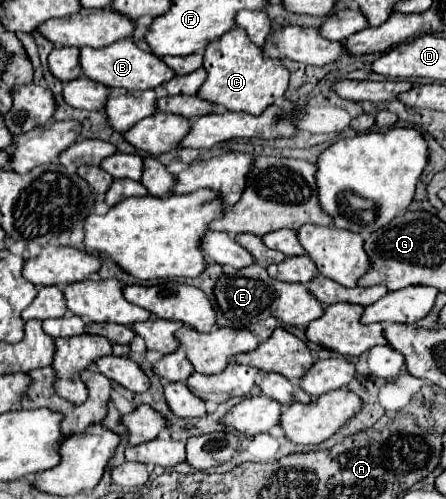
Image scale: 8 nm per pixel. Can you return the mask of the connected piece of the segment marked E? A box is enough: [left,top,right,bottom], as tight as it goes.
[213,264,323,328]

